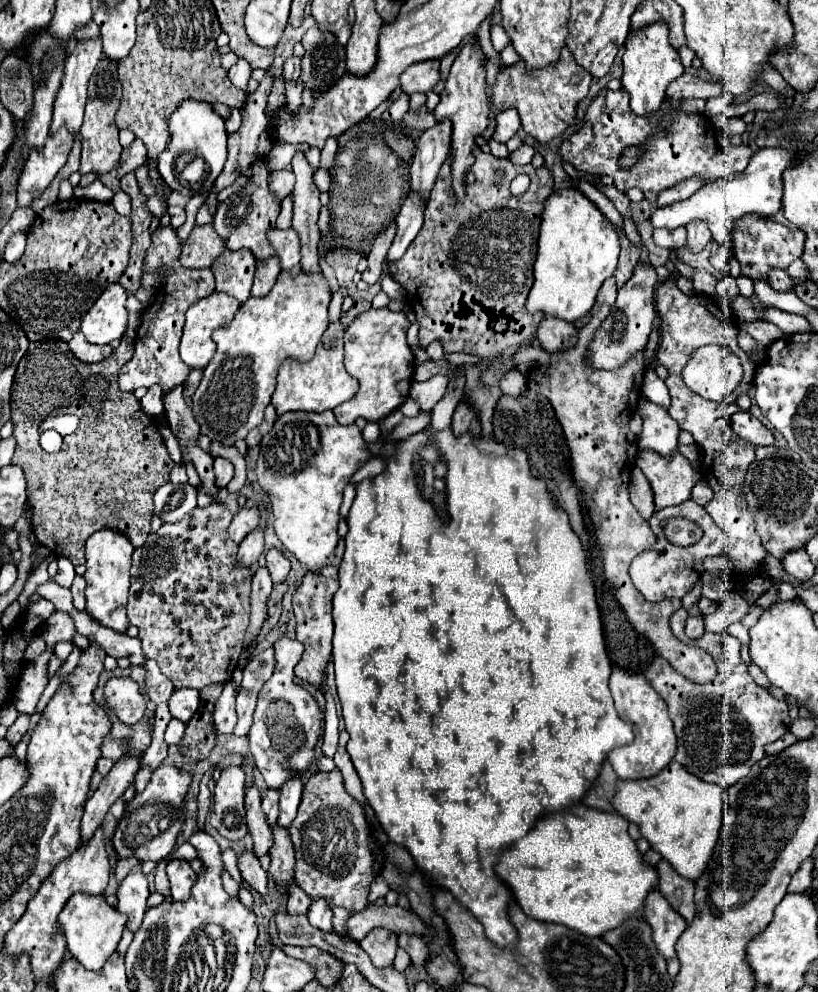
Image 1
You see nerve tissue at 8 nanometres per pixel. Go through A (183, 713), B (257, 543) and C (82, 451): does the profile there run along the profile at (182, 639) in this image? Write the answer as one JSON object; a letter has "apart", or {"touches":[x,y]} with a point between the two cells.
{"A":{"touches":[187,687]},"B":{"touches":[236,560]},"C":{"touches":[145,542]}}

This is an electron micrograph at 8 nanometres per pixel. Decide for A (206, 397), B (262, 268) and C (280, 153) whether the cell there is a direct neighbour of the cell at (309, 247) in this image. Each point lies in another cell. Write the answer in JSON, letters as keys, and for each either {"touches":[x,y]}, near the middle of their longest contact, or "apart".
{"A":{"touches":[310,273]},"B":"apart","C":{"touches":[293,156]}}

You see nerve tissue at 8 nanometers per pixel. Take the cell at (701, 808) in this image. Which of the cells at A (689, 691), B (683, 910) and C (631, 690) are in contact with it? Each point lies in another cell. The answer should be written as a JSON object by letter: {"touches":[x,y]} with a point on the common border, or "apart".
{"A":{"touches":[698,776]},"B":{"touches":[677,871]},"C":{"touches":[646,778]}}

